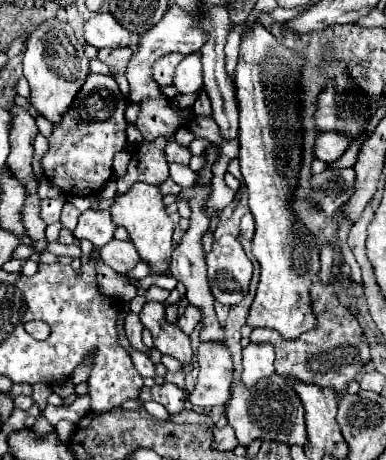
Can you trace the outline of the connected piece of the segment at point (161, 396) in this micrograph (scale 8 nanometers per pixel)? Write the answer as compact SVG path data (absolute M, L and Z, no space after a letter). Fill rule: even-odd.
M174 384L154 386L152 390L150 390L150 388L144 388L140 398L142 398L142 400L150 400L150 396L152 396L154 402L160 402L170 414L178 414L178 412L184 410L186 394L184 394L180 388L176 388ZM150 392L152 392L152 394L150 394Z

